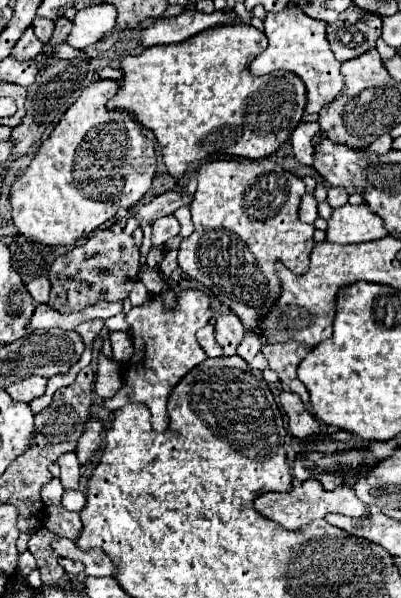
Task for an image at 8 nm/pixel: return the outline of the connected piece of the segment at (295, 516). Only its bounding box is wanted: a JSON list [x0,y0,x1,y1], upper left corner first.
[254,480,368,530]

